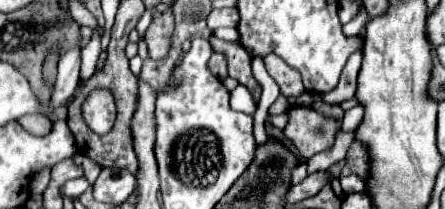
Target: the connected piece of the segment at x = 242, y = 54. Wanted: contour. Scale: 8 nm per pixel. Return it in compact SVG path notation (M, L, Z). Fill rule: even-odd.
M213 35L209 37L209 43L215 53L225 53L229 77L237 79L241 85L245 85L255 95L255 99L259 99L261 85L255 81L255 77L251 73L251 59L249 59L247 51L239 43L227 43L227 41L221 41Z

